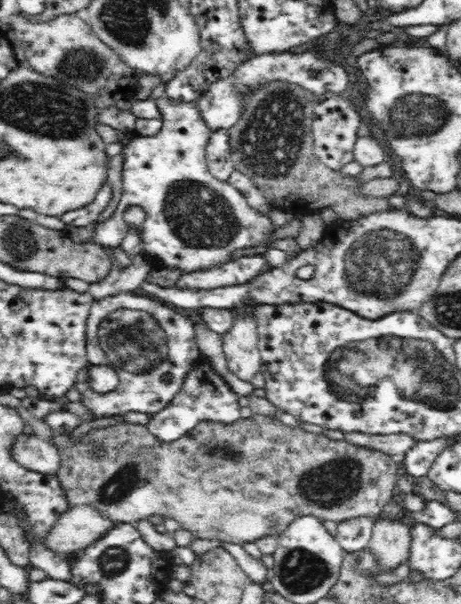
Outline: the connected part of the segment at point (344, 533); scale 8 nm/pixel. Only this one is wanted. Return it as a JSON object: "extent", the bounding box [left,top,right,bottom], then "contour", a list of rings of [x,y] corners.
{"extent":[336,517,374,553],"contour":[[[353,517],[337,524],[336,540],[346,553],[365,550],[368,546],[374,519],[371,517]]]}

